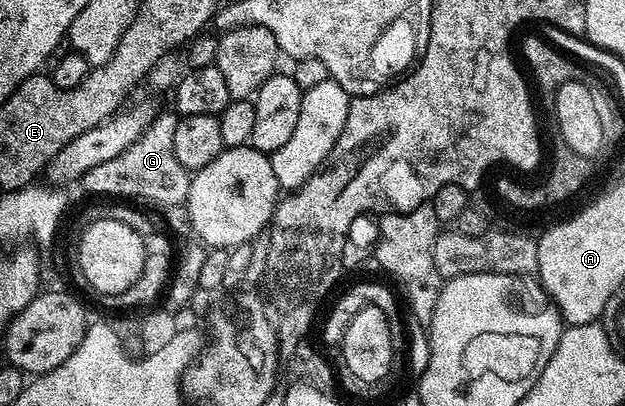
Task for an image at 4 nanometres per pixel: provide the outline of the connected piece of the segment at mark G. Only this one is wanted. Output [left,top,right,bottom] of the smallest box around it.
[80,110,191,205]

